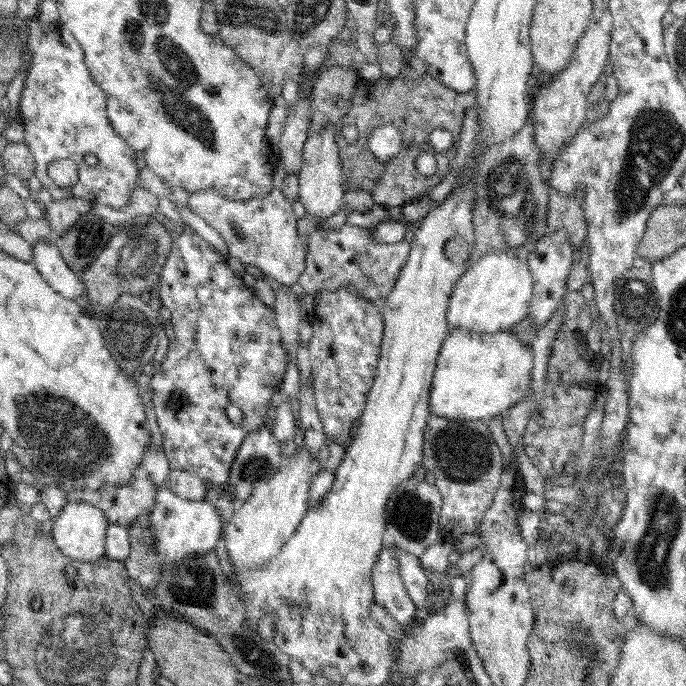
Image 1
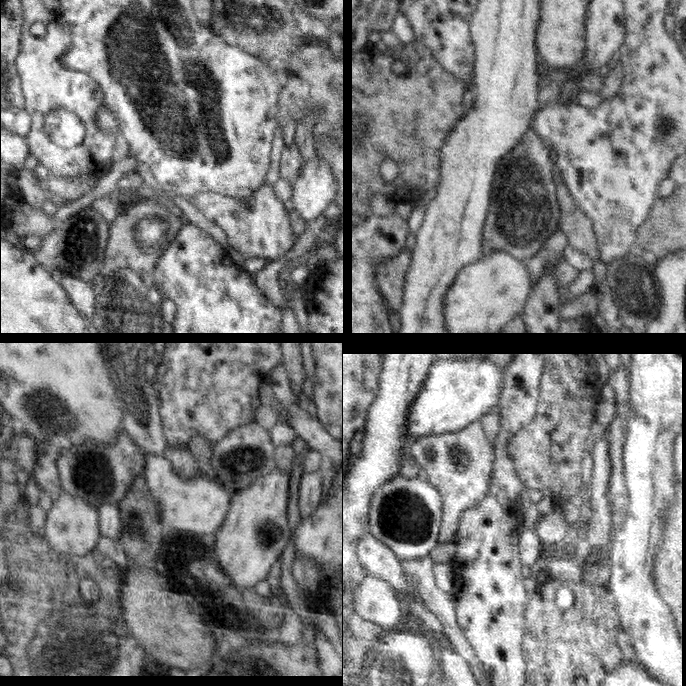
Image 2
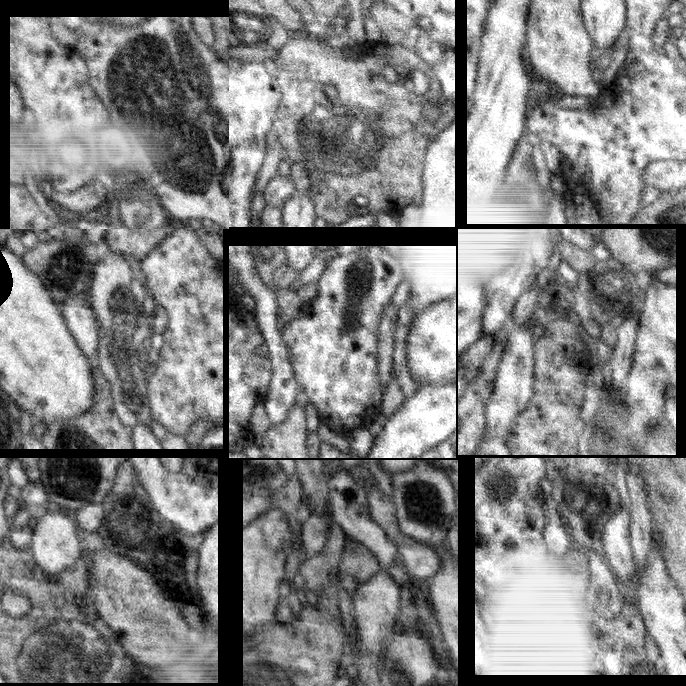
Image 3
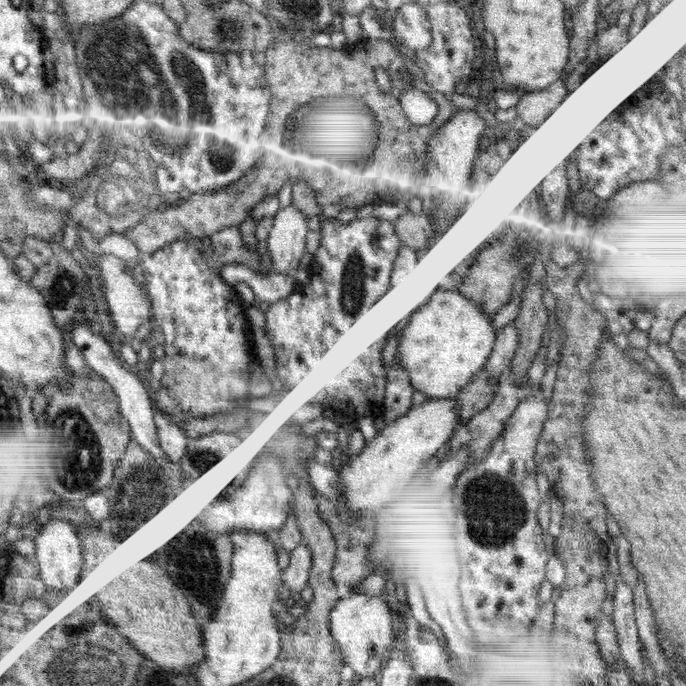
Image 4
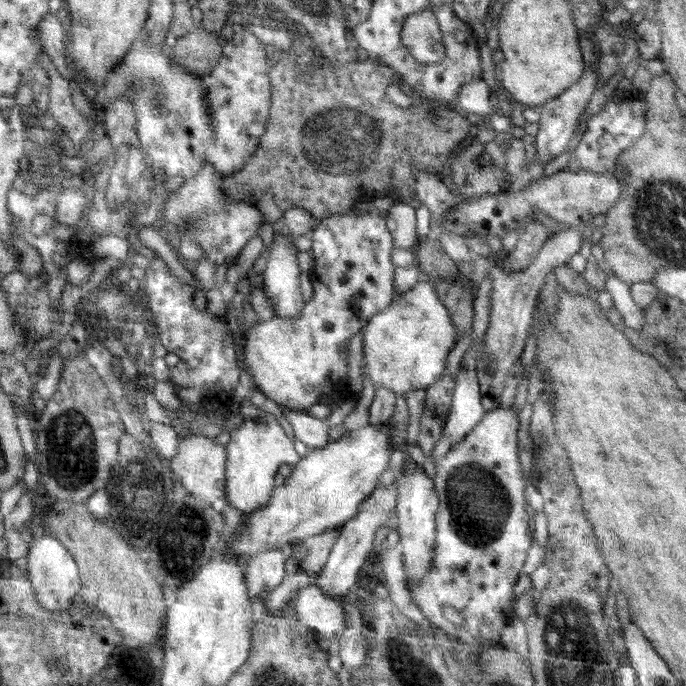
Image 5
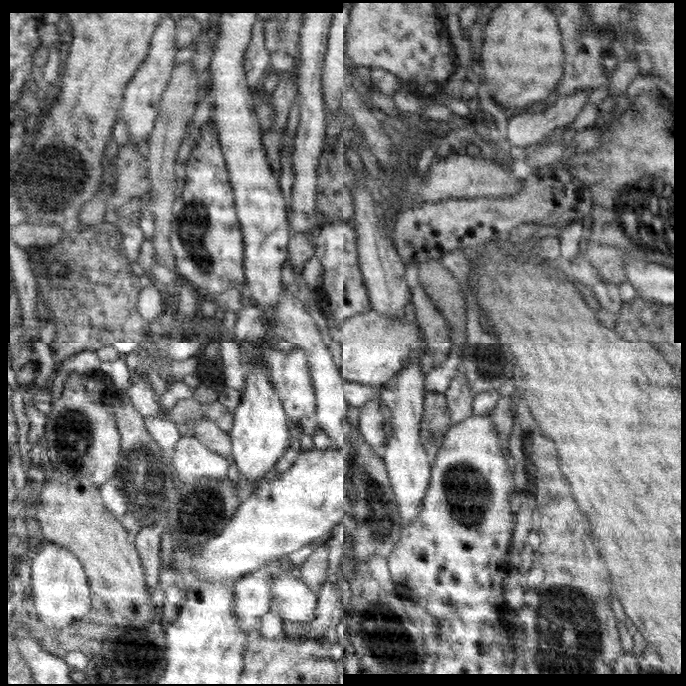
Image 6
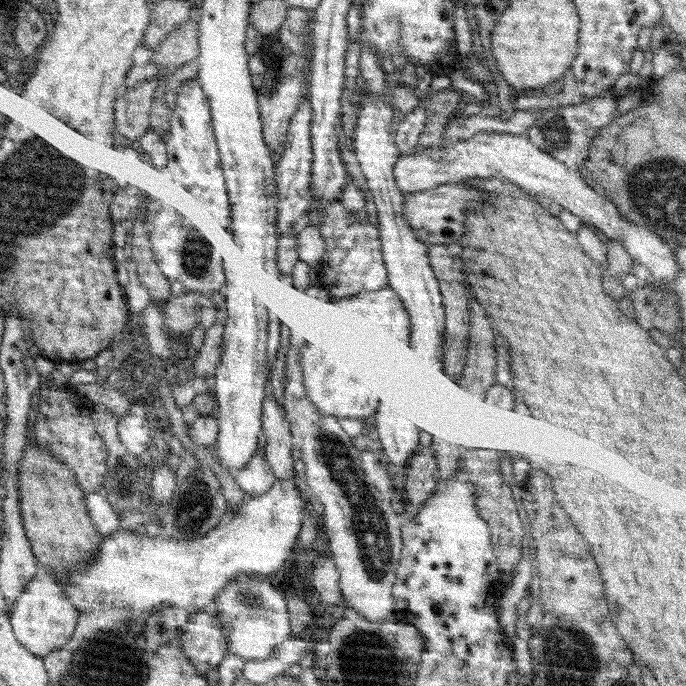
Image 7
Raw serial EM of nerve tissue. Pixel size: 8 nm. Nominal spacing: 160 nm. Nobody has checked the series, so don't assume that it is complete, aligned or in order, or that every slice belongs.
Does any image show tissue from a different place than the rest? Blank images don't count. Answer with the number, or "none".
none

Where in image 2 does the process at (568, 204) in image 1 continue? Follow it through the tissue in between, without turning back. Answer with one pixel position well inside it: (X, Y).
(579, 229)

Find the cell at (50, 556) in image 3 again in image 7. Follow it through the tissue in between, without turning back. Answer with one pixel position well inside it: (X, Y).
(43, 620)

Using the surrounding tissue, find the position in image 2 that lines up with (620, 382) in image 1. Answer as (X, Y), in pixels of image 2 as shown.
(615, 393)

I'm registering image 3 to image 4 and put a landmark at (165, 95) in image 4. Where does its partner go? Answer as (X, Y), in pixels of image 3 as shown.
(187, 118)

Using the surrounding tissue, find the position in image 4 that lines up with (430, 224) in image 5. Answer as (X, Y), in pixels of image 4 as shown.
(428, 216)

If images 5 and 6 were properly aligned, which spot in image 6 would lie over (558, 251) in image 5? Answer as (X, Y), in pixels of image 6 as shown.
(546, 254)

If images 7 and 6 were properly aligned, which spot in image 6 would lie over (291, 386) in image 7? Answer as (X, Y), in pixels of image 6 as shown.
(309, 366)

